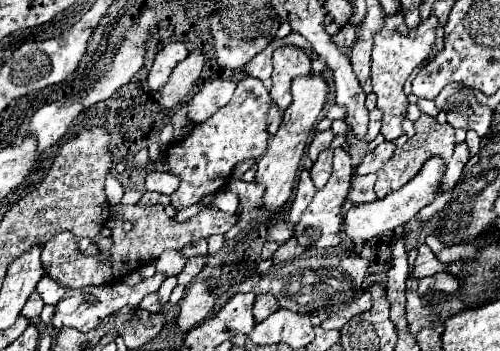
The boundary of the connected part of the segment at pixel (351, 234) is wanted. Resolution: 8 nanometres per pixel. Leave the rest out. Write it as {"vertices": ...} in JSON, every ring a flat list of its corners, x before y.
{"vertices":[[429,158,425,162,425,166,421,168,421,172,411,182,407,182,401,190,389,194,383,200,375,200,375,202,351,206,345,212,345,216,343,216,343,232,353,242,353,252,351,254,359,254,361,248,363,248,363,244,367,240,377,238,377,236,383,236,383,232,389,232,393,228,399,228,399,226,407,224,421,208,425,208,427,204,431,204,435,200,435,196,437,196,439,186,441,186,443,172,445,172,445,166,441,164,441,160,439,158]]}

